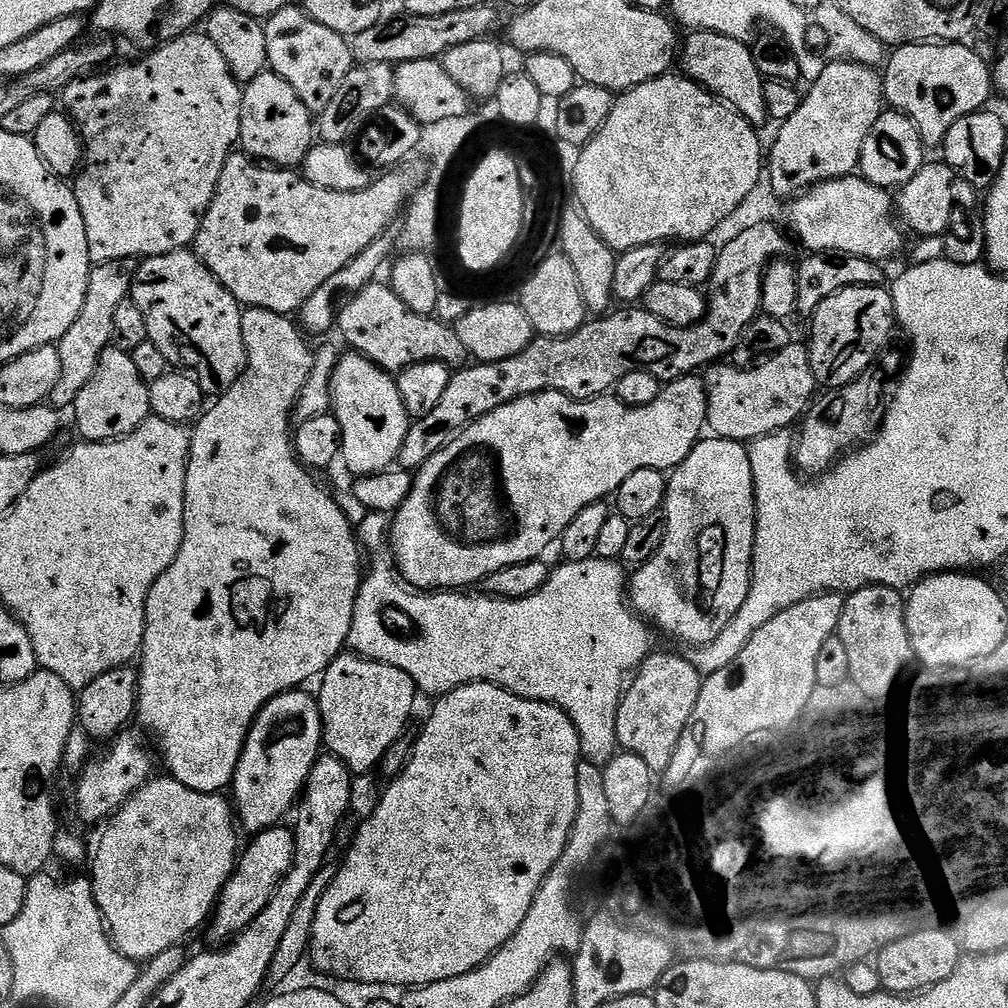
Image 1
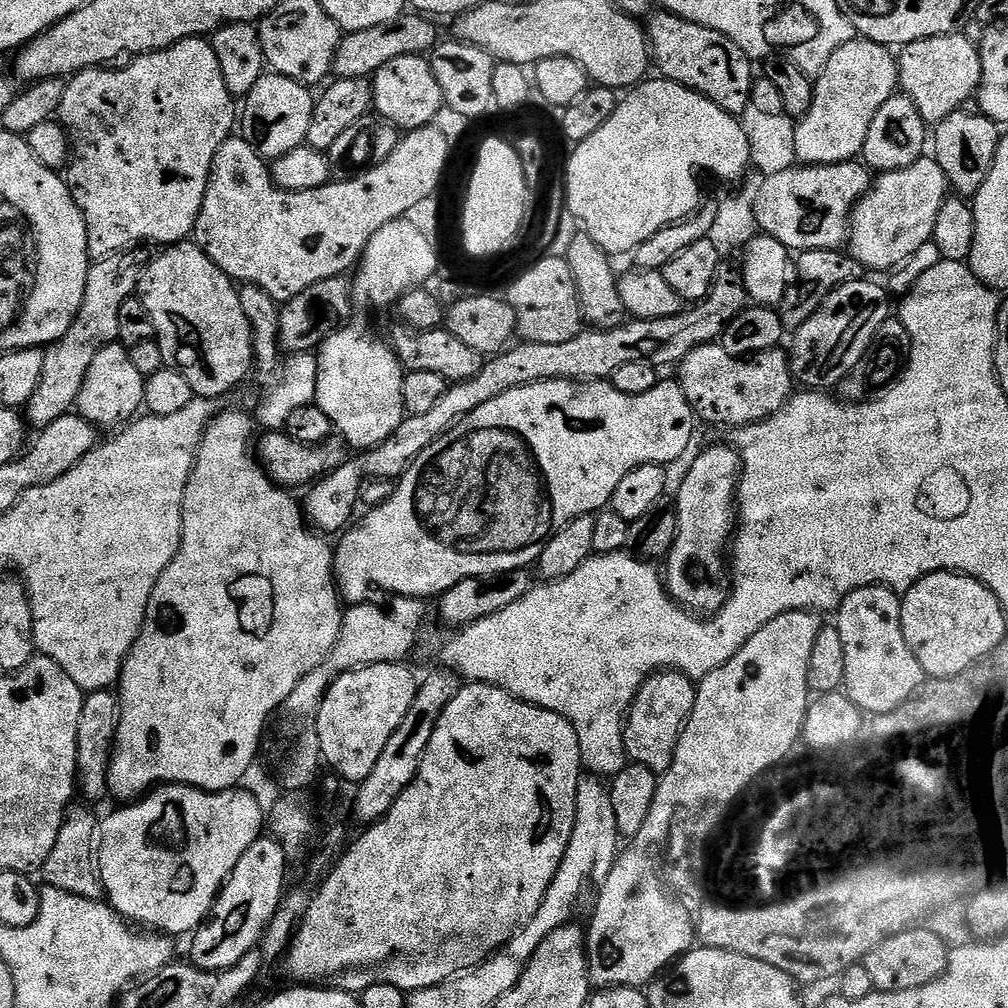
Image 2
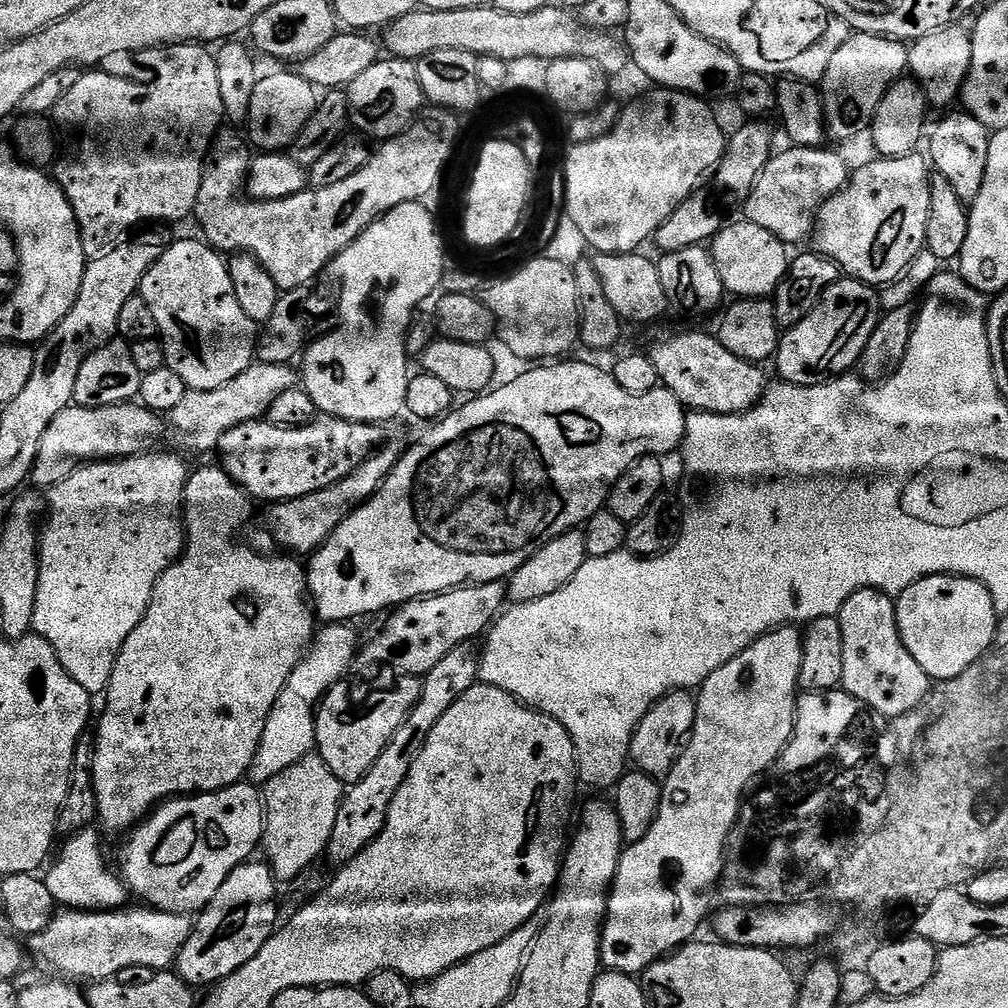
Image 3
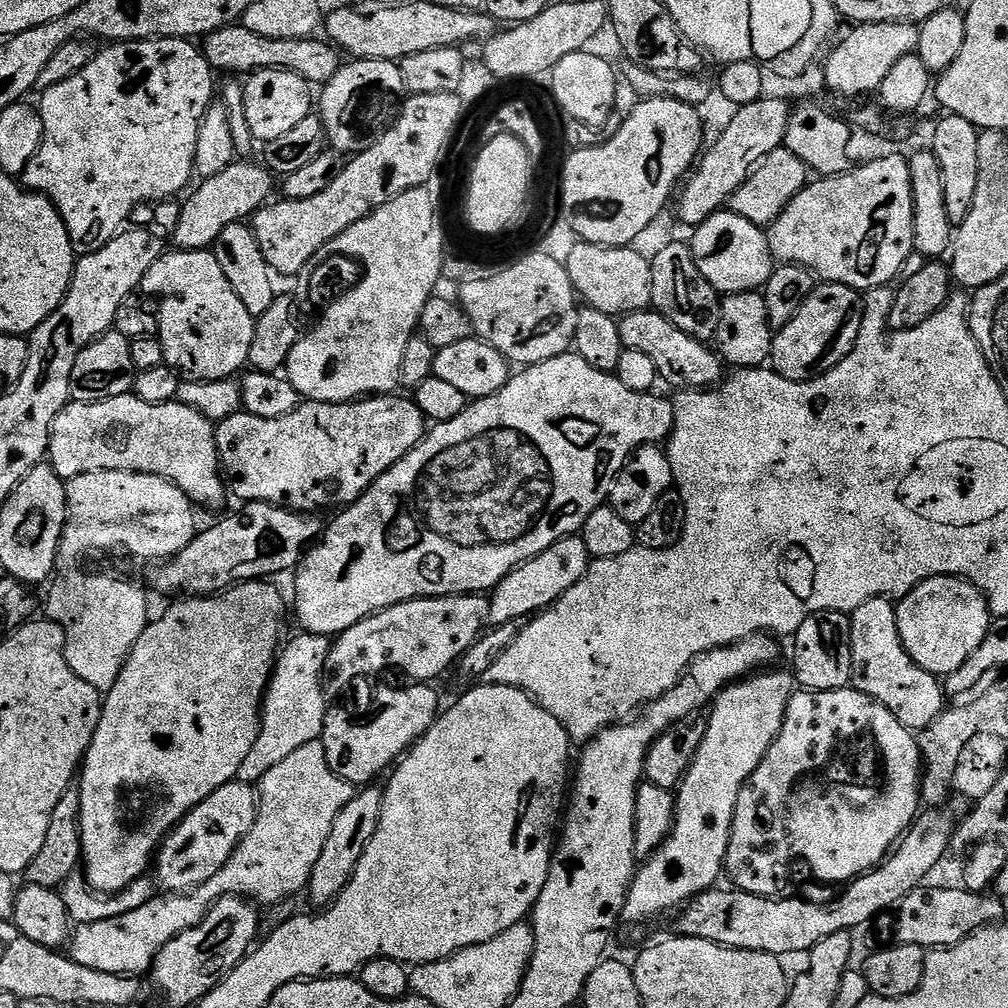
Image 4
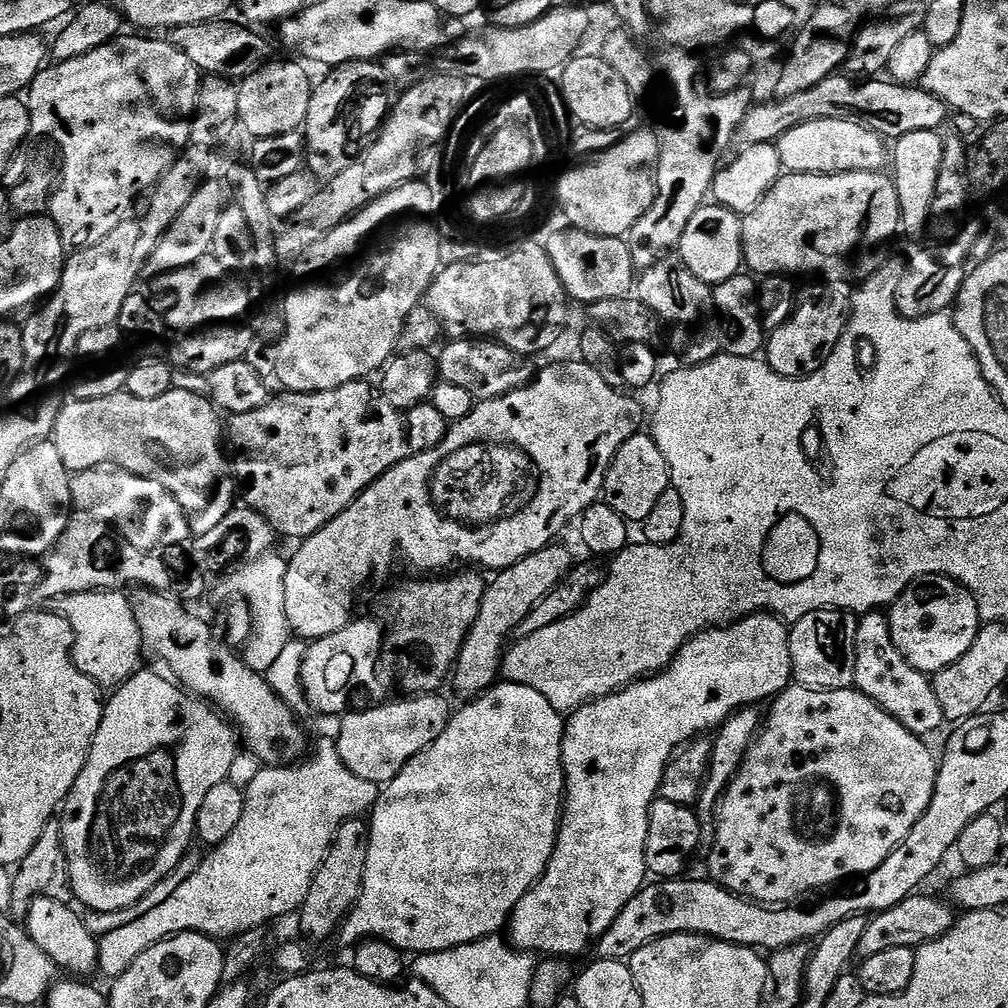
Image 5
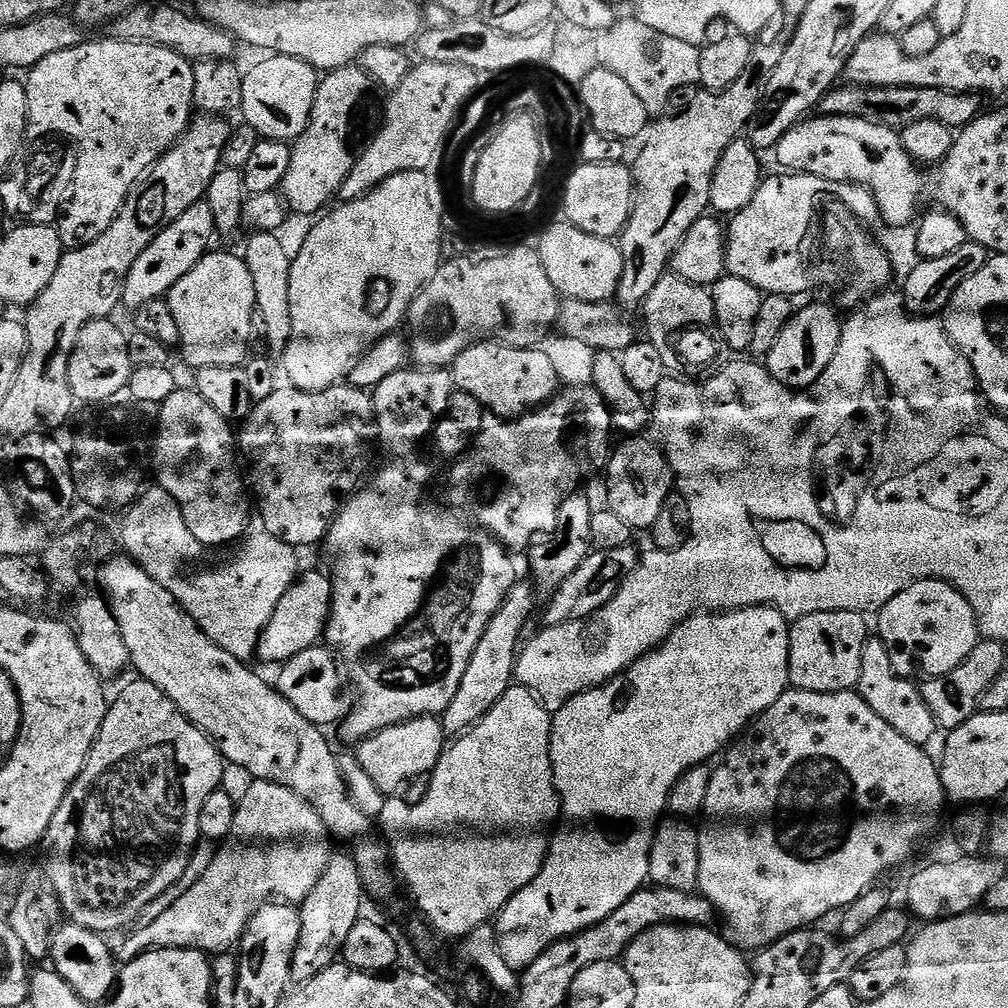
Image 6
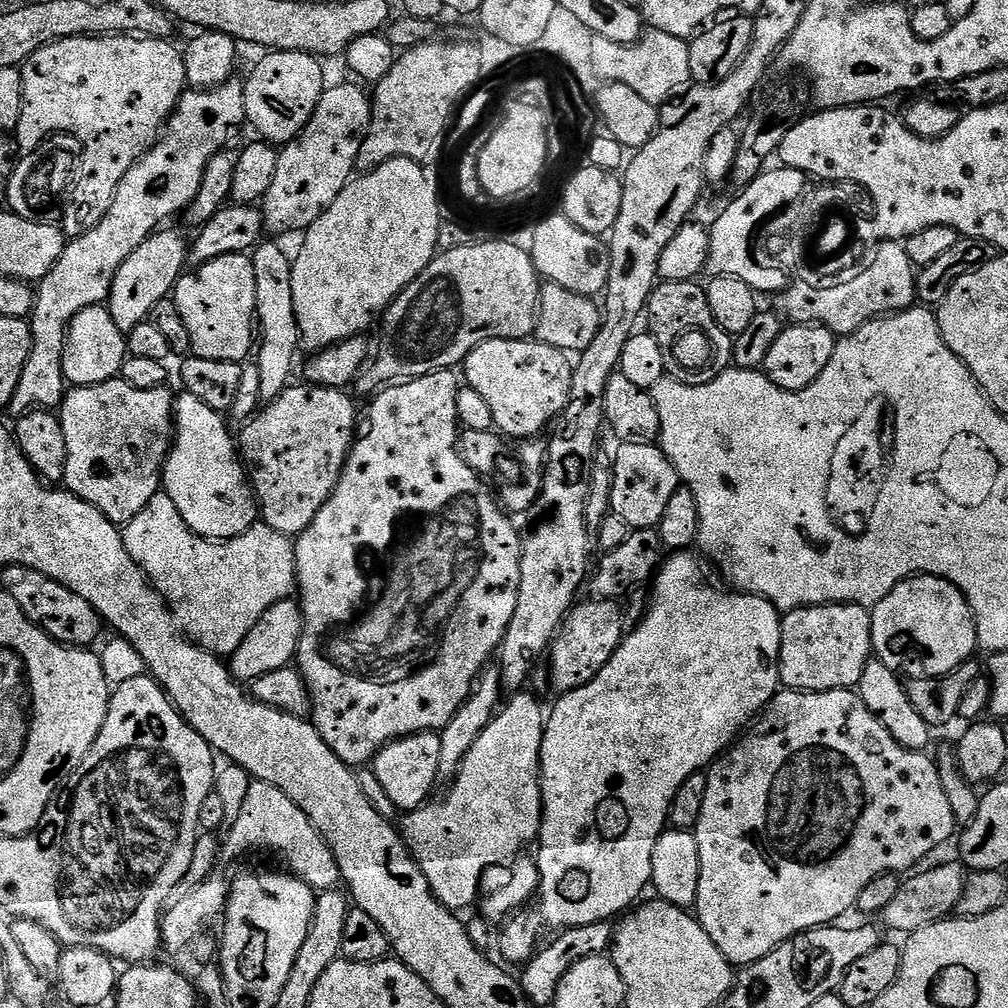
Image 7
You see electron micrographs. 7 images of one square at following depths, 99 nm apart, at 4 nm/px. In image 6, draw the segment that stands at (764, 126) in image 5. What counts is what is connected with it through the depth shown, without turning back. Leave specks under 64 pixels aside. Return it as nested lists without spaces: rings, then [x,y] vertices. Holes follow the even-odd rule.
[[[845,83],[824,95],[818,112],[822,116],[862,118],[897,130],[910,126],[910,122],[923,120],[937,120],[950,129],[959,130],[985,111],[986,105],[980,100],[983,99],[975,92],[951,92],[941,88],[867,88]]]

